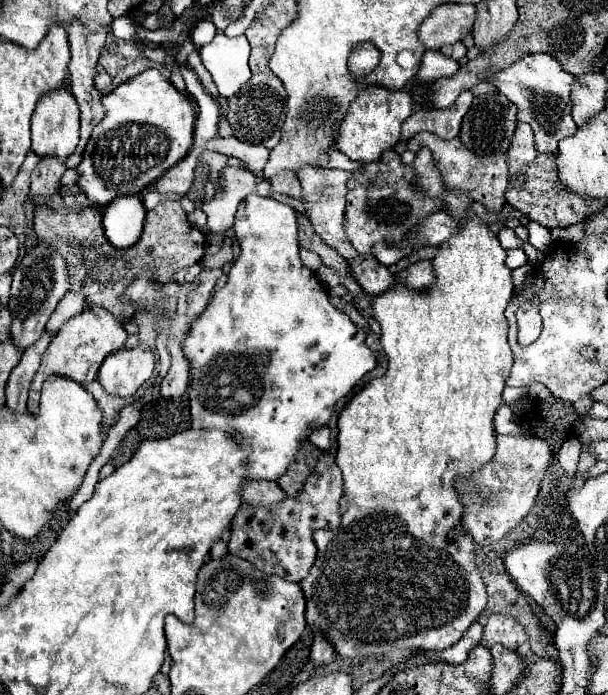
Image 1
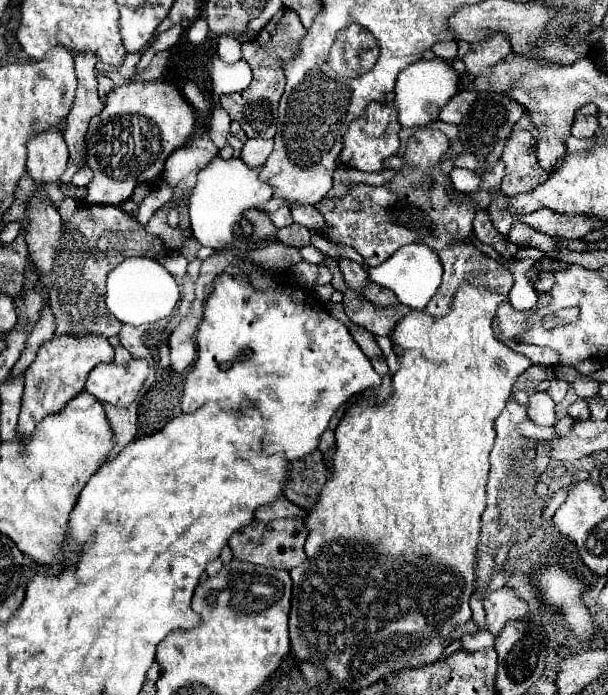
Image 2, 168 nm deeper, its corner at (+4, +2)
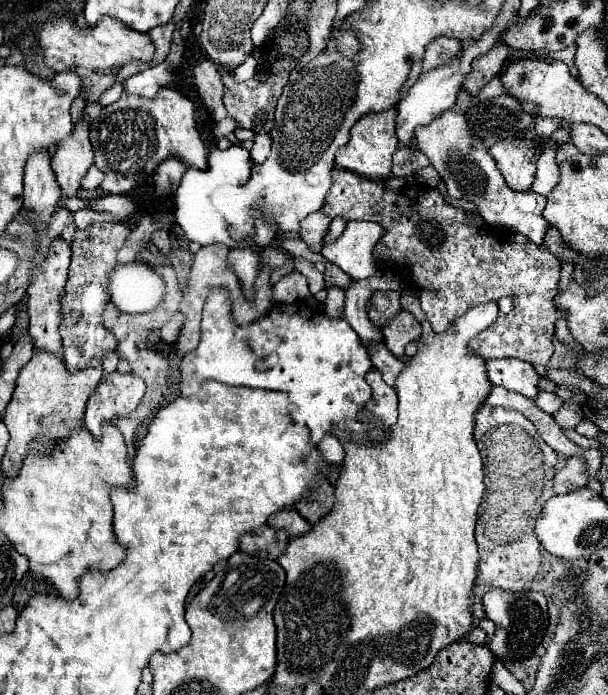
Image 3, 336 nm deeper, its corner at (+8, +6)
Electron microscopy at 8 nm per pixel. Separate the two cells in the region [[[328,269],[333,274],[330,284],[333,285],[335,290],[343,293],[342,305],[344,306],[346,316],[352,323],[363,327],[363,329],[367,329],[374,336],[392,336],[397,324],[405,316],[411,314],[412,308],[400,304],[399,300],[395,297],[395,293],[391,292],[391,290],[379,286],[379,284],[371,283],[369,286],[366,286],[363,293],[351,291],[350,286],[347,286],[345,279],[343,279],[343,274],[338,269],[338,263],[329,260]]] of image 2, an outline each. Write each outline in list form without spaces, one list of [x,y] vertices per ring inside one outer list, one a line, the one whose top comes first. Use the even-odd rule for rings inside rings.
[[[329,260],[328,269],[333,274],[330,284],[335,290],[343,293],[342,305],[346,316],[352,323],[367,329],[374,336],[392,336],[397,324],[405,316],[411,314],[412,308],[403,304],[377,307],[363,297],[362,293],[351,291],[350,286],[347,286],[345,279],[343,279],[343,274],[338,269],[338,263],[335,261]]]
[[[375,283],[366,286],[366,289],[362,294],[363,297],[367,298],[369,302],[372,302],[377,307],[397,306],[400,303],[395,297],[395,293]]]

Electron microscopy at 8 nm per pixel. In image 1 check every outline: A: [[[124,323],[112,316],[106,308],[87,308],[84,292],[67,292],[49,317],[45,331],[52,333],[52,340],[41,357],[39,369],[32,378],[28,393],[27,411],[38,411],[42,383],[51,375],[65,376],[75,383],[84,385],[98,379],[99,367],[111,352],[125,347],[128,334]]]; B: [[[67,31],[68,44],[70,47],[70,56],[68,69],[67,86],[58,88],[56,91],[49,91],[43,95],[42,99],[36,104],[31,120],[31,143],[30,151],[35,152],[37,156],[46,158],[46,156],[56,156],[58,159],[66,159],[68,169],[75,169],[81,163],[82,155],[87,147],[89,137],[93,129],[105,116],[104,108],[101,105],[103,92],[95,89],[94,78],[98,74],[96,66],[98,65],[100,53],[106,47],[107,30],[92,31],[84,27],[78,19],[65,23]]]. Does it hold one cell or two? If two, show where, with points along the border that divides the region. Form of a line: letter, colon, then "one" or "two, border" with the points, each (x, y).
A: two, border (86, 308), (75, 313), (52, 335)
B: two, border (67, 86), (79, 111), (79, 139), (74, 150), (65, 158)

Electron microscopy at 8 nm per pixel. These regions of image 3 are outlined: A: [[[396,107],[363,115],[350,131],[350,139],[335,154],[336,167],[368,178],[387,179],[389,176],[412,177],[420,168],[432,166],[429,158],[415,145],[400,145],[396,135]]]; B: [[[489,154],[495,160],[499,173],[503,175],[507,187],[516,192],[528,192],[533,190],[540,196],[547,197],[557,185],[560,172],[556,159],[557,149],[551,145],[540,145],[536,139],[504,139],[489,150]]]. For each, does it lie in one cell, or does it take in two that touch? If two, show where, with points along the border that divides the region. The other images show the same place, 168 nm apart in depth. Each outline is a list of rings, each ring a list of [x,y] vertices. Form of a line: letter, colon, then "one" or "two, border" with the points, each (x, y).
A: two, border (399, 144), (392, 153), (391, 174)
B: two, border (541, 146), (541, 151), (536, 159), (535, 177), (531, 189)

